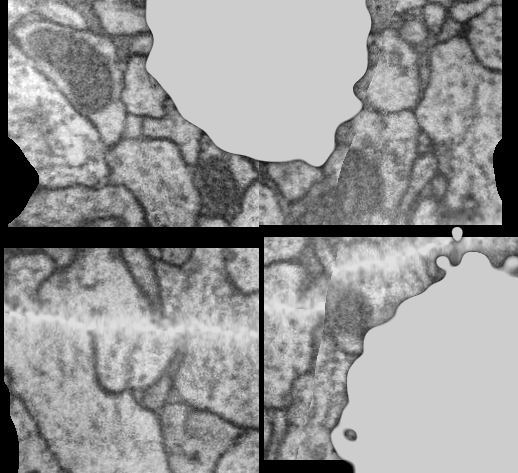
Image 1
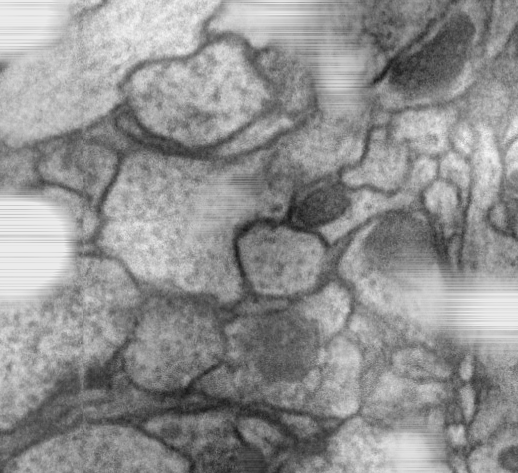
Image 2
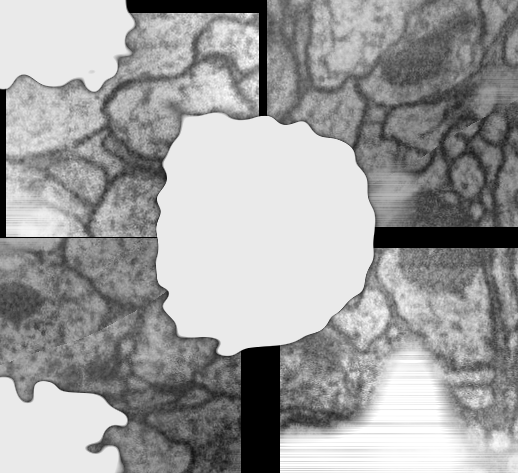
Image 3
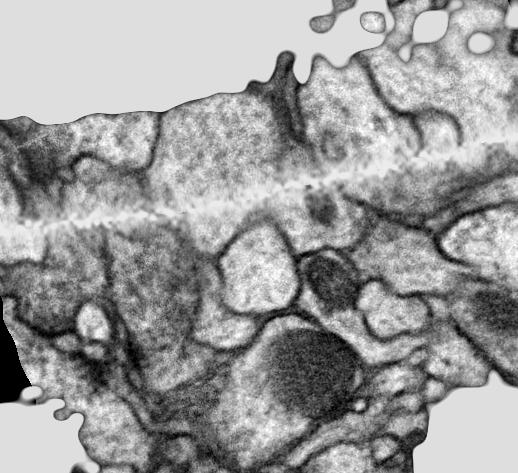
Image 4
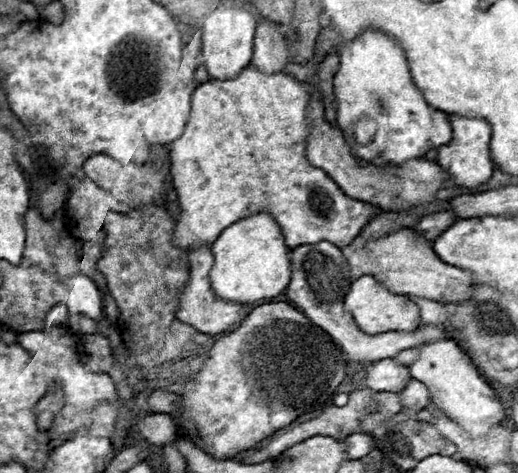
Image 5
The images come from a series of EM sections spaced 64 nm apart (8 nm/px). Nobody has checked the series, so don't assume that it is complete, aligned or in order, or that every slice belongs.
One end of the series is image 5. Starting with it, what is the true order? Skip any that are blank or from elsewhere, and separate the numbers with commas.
5, 4, 3, 2, 1

